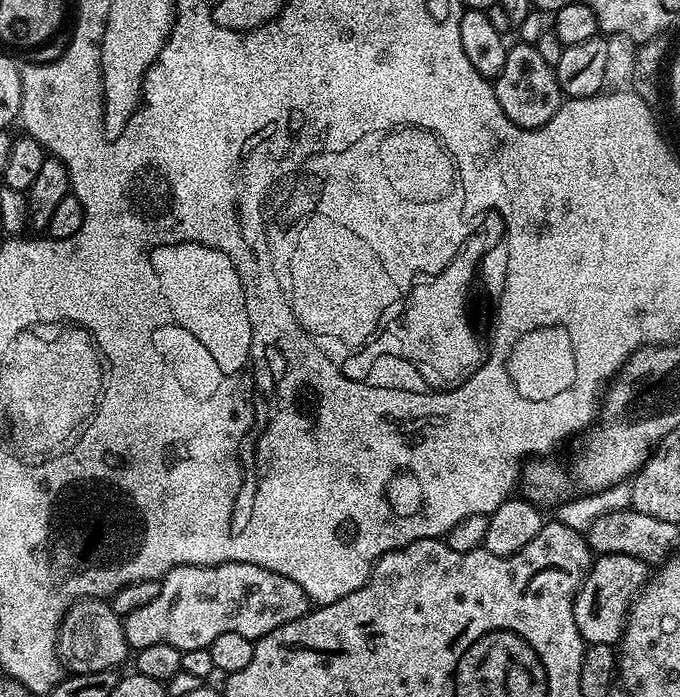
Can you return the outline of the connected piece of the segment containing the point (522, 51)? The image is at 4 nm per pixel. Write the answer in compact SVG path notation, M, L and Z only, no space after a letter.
M516 42L509 47L506 66L495 76L494 87L498 106L502 106L506 118L523 128L540 128L562 107L562 93L554 68L538 54L535 44Z

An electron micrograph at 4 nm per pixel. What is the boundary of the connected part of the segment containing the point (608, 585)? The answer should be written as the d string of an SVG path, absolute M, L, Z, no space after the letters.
M630 554L597 555L593 559L592 568L586 573L574 602L574 622L578 622L585 645L619 645L632 601L644 591L649 579L649 565Z

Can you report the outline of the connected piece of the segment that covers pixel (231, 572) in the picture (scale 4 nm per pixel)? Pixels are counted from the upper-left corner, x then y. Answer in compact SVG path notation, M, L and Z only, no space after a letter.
M242 562L180 564L162 577L158 595L151 602L146 602L146 606L138 606L138 610L123 617L124 633L129 649L139 650L146 646L165 644L174 646L182 653L186 650L208 648L214 638L222 634L242 634L255 642L261 636L270 634L270 630L278 630L278 626L286 626L286 622L302 618L309 610L308 595L296 582L290 582L290 578L282 578L282 574L274 574L262 566Z

